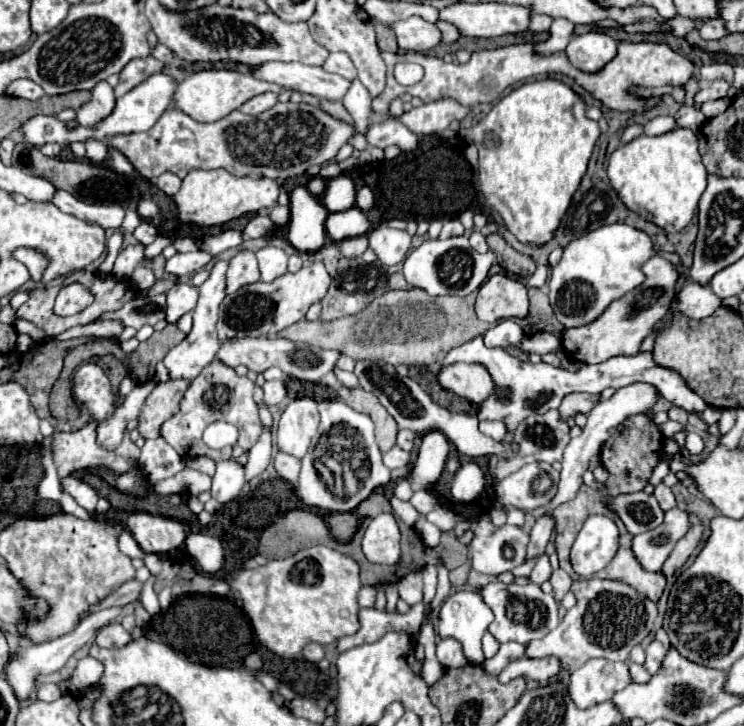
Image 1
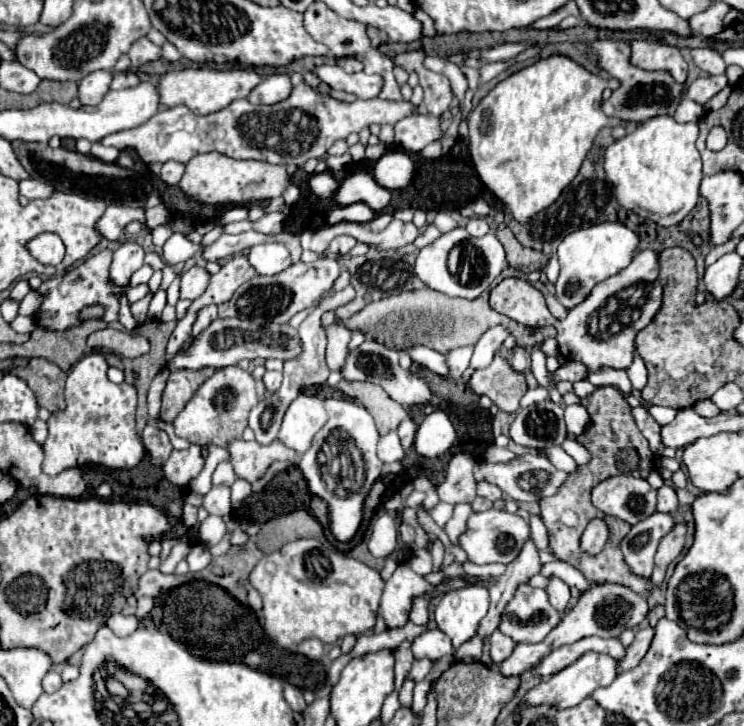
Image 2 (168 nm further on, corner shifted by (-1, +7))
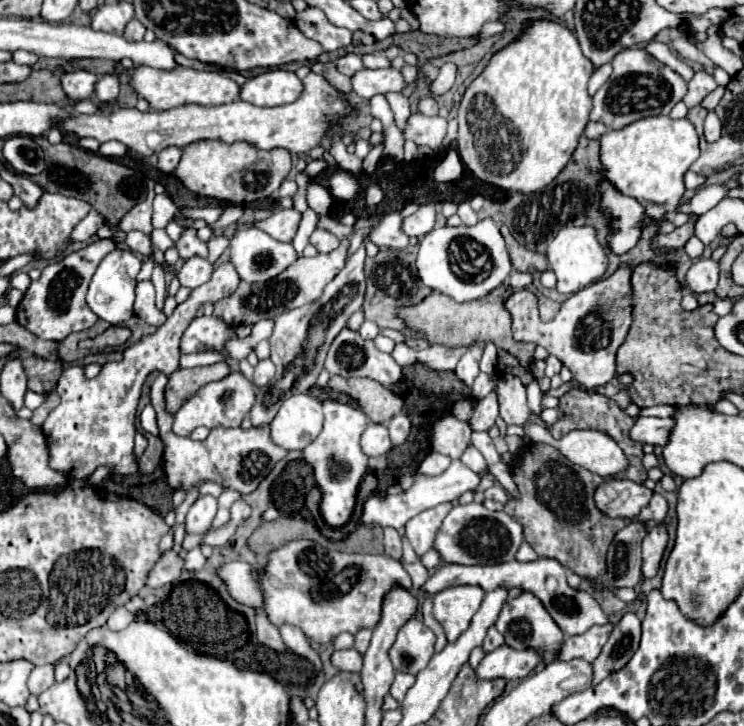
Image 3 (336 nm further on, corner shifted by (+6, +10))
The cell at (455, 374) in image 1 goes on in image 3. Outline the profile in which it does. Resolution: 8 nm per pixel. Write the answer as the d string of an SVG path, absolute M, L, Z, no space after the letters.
M506 374L498 378L496 384L498 404L500 404L500 418L506 424L526 424L528 422L528 406L526 406L526 388L514 374Z

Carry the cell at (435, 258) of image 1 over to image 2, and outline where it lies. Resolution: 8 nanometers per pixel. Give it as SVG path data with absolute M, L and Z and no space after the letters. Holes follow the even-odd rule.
M457 227L439 239L435 239L431 245L423 247L417 261L415 261L415 275L431 289L447 293L451 297L465 297L465 299L477 299L483 291L491 289L495 279L501 275L501 271L507 267L505 251L501 241L493 231L489 231L483 237L471 237L465 227ZM457 247L457 261L455 267L449 265L449 255Z

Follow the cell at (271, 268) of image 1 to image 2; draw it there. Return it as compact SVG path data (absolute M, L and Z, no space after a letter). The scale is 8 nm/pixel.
M265 243L265 245L253 245L247 253L249 263L257 271L257 275L273 277L281 271L285 271L291 265L289 249L281 243Z

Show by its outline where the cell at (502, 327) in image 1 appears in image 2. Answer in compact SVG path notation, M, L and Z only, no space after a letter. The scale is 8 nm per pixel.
M493 327L493 329L489 329L489 331L479 339L479 343L475 345L471 363L469 363L467 371L463 373L463 381L465 381L465 383L471 379L471 375L473 375L477 369L485 369L485 367L493 361L495 353L499 351L499 347L501 347L501 343L505 341L507 335L509 335L509 333L507 333L503 327Z

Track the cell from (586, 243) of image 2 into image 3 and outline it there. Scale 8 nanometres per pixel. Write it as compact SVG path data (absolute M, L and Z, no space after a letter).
M566 226L562 228L556 238L550 242L548 246L548 266L554 270L558 282L556 282L556 290L560 294L574 294L586 286L590 286L592 282L600 280L604 276L604 272L608 270L608 256L604 246L598 240L596 228L594 226Z

